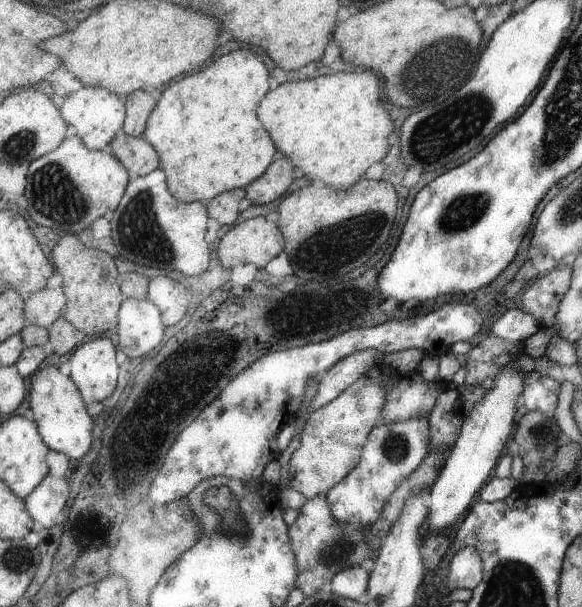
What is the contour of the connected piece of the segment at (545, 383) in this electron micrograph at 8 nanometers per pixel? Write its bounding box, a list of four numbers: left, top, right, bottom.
[521,373,560,415]

